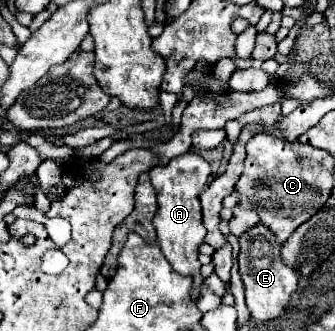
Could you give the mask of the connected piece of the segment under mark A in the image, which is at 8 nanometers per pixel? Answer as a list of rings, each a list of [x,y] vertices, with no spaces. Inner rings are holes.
[[[189,151],[183,157],[171,159],[163,167],[159,165],[159,167],[151,169],[149,175],[151,175],[151,183],[157,191],[157,203],[159,203],[157,215],[153,217],[153,227],[157,231],[159,247],[177,273],[193,277],[191,299],[197,301],[201,297],[201,283],[203,283],[203,277],[199,273],[201,263],[199,263],[197,255],[199,255],[199,245],[203,243],[205,233],[207,233],[207,229],[203,227],[199,193],[205,189],[205,183],[211,175],[211,167],[201,155],[195,155],[193,151]]]

